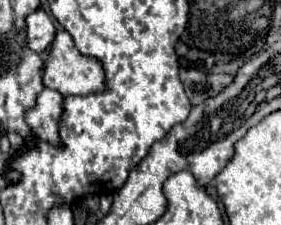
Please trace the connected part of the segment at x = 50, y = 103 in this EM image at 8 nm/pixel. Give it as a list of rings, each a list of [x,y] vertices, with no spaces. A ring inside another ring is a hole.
[[[43,89],[37,97],[37,103],[25,121],[33,129],[33,133],[49,143],[57,143],[57,119],[61,117],[61,99],[63,95],[55,89]]]

